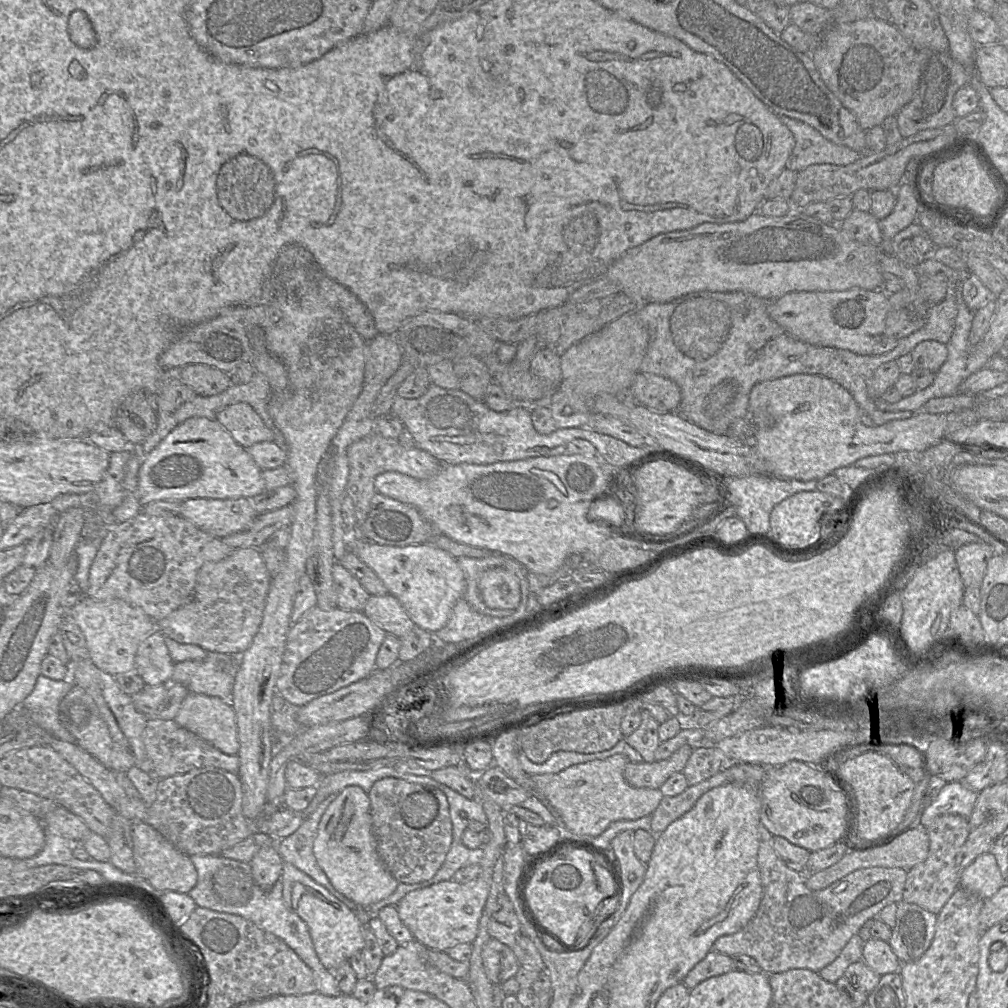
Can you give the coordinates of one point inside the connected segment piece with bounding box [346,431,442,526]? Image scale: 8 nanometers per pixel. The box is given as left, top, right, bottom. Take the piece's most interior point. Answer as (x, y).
(372, 455)

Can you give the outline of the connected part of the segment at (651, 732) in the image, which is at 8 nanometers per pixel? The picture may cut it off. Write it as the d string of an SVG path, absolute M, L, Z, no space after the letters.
M647 711L641 712L640 726L629 736L623 737L625 741L637 750L644 762L654 762L655 751L661 743L658 729L660 724Z

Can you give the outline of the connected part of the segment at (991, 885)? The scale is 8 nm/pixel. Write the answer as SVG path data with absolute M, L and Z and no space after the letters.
M986 852L965 867L959 876L959 885L983 900L992 897L1004 884L995 856Z

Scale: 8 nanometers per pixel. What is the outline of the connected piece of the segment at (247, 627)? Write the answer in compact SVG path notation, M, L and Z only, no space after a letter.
M258 548L235 549L226 558L201 566L190 601L157 621L157 629L178 643L197 645L207 652L240 656L250 648L262 623L271 580Z

